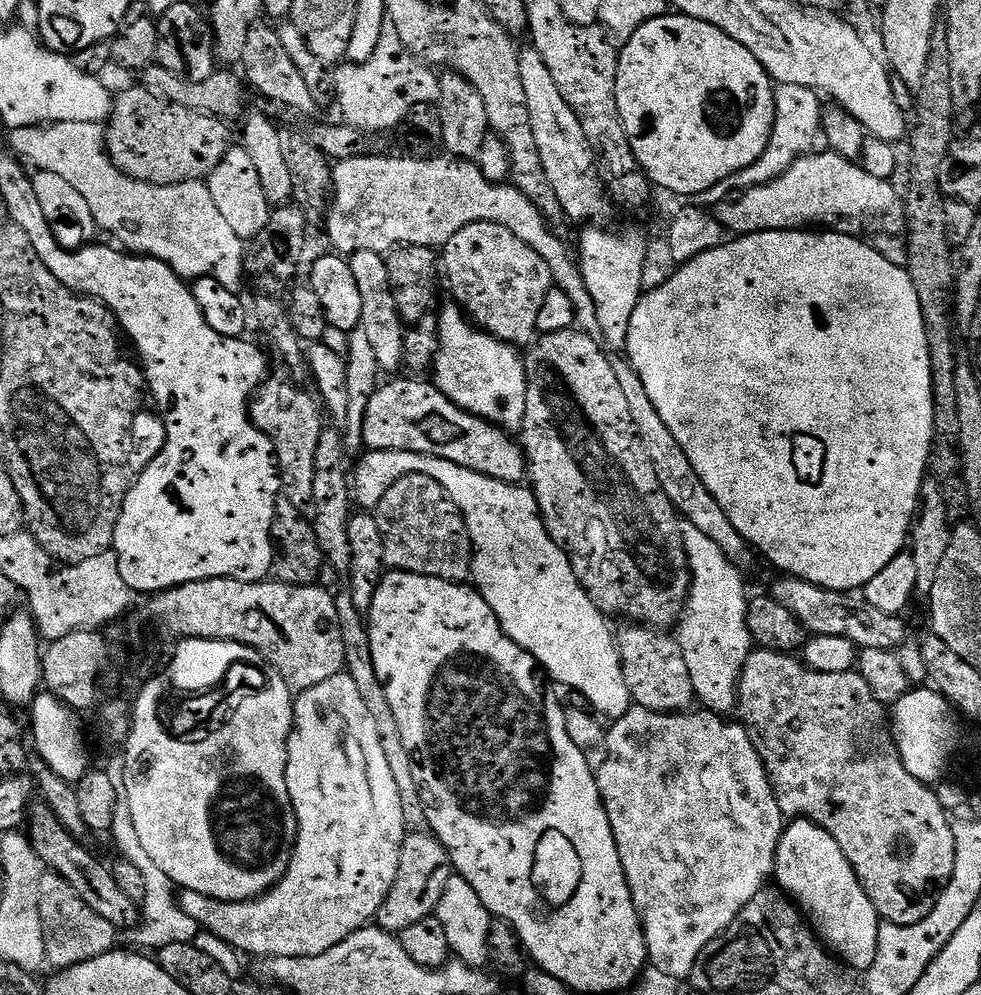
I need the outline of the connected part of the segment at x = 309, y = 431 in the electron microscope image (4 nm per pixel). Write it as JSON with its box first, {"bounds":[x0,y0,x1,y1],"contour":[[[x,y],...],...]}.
{"bounds":[250,382,326,486],"contour":[[[268,382],[263,385],[263,392],[262,400],[256,404],[258,408],[255,407],[250,415],[253,424],[274,442],[283,483],[289,486],[309,481],[313,476],[313,457],[316,457],[320,428],[326,423],[321,401],[308,392],[299,392],[292,384]]]}

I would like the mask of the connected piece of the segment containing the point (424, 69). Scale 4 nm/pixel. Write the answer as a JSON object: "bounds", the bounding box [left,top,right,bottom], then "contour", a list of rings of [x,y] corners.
{"bounds":[334,21,440,132],"contour":[[[392,21],[384,24],[376,53],[364,64],[346,62],[335,69],[334,86],[343,116],[341,119],[360,132],[384,132],[401,123],[402,126],[417,108],[431,105],[428,103],[440,96],[435,71],[406,51]]]}

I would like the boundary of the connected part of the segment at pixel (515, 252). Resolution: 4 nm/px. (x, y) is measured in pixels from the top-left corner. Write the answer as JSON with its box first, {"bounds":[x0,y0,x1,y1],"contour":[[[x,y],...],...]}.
{"bounds":[442,224,554,346],"contour":[[[474,224],[462,230],[442,249],[442,268],[448,272],[448,284],[452,287],[455,303],[483,331],[489,332],[503,344],[521,346],[532,344],[538,335],[538,316],[544,308],[544,300],[554,288],[550,266],[535,253],[526,242],[516,238],[508,229],[494,224]]]}

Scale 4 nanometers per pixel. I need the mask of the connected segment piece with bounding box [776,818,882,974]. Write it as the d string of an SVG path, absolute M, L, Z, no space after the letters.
M793 819L781 840L776 872L821 941L857 973L872 969L879 954L882 917L833 836L810 820Z

